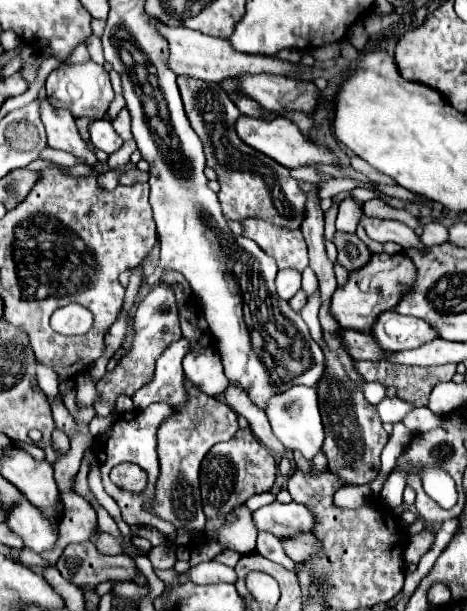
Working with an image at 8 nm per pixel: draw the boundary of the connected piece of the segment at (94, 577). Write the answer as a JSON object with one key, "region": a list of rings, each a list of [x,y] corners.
{"region":[[[81,542],[69,544],[63,550],[57,560],[57,570],[63,578],[77,586],[95,588],[105,580],[133,580],[135,562],[127,554],[105,556],[95,548],[95,544]]]}

